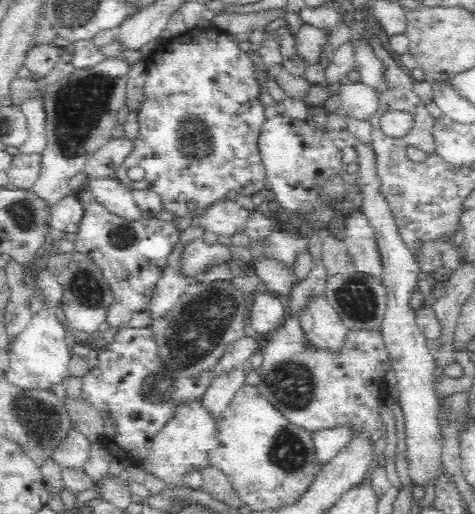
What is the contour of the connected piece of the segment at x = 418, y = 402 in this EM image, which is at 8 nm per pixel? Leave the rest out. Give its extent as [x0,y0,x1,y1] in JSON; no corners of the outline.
[353,140,442,486]

